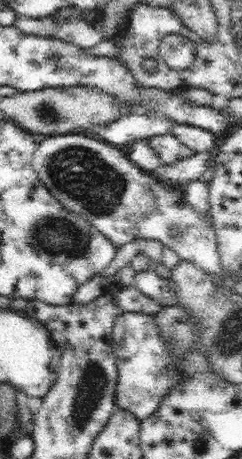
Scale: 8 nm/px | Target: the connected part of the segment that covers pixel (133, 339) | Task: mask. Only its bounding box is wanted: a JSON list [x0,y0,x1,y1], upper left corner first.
[112,313,182,422]

